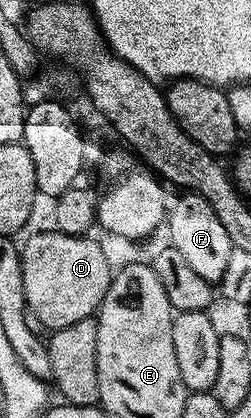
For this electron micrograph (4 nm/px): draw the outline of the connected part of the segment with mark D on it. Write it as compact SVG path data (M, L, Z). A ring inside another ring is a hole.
M58 229L39 231L21 243L19 260L21 261L21 281L30 318L40 328L47 327L48 332L65 329L76 321L92 318L103 304L105 293L111 287L113 267L107 264L107 255L91 240L91 237L72 237Z

